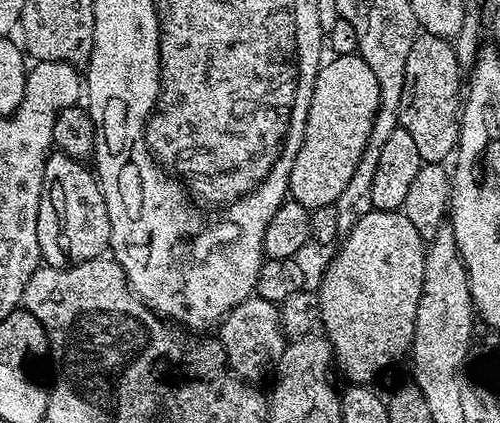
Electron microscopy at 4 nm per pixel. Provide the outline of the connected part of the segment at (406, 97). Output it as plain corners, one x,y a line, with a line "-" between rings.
423,32
417,33
414,44
410,44
410,56
406,56
406,76
402,84
399,129
410,132
410,136
414,139
414,145
418,148
421,163
443,163
453,157
460,141
460,120
458,117
462,110
462,78
460,82
460,74
462,74
462,68
458,64
456,47
449,39

